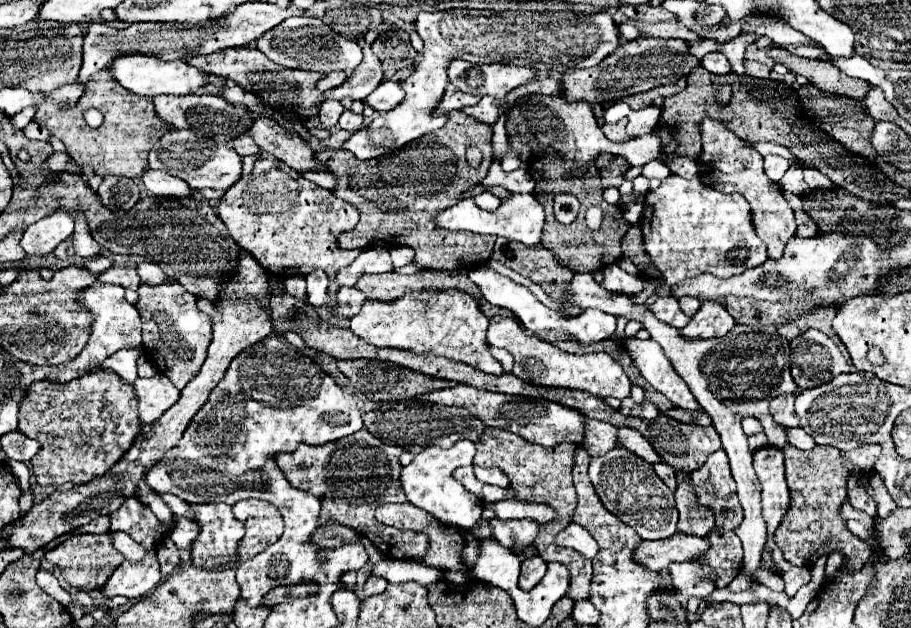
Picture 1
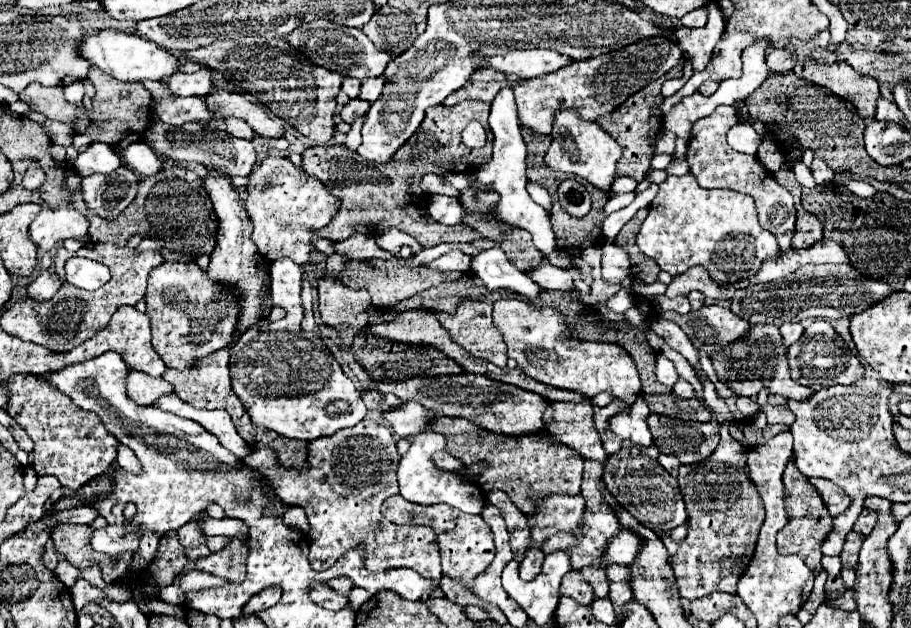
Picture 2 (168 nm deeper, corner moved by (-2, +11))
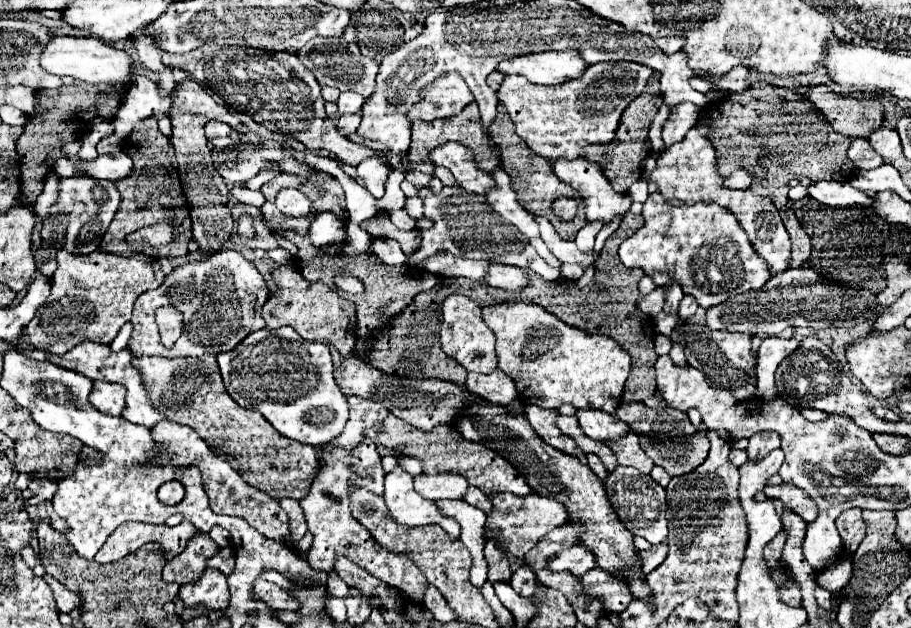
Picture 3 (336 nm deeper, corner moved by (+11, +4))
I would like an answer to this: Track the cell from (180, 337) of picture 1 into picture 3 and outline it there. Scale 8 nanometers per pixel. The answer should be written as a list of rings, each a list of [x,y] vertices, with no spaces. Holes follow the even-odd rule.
[[[216,251],[202,261],[188,261],[174,269],[158,289],[146,291],[136,299],[128,349],[136,357],[200,357],[206,353],[218,355],[222,351],[232,351],[244,337],[266,327],[260,311],[268,295],[270,291],[260,271],[238,251]],[[162,305],[174,305],[184,315],[182,337],[170,349],[160,343],[158,325],[154,323],[154,313]]]

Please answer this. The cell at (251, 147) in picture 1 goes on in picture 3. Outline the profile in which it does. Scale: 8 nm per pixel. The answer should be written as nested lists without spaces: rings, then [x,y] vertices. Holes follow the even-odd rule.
[[[208,121],[206,123],[206,137],[208,139],[216,139],[216,137],[228,137],[232,131],[230,125],[226,125],[224,121]]]

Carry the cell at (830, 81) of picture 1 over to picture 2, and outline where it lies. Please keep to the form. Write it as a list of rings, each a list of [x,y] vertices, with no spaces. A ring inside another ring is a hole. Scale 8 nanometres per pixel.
[[[809,56],[803,66],[803,78],[807,78],[813,84],[825,86],[833,94],[853,102],[859,116],[875,116],[875,102],[879,98],[879,86],[875,78],[857,74],[847,62],[821,64]]]

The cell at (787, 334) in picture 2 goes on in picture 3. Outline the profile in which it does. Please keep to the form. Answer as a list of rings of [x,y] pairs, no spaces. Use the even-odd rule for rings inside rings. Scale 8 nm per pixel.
[[[768,337],[762,341],[762,345],[758,349],[758,365],[756,365],[756,377],[758,377],[756,397],[758,399],[770,401],[776,397],[774,371],[798,347],[800,347],[800,341],[796,341],[796,339]]]

